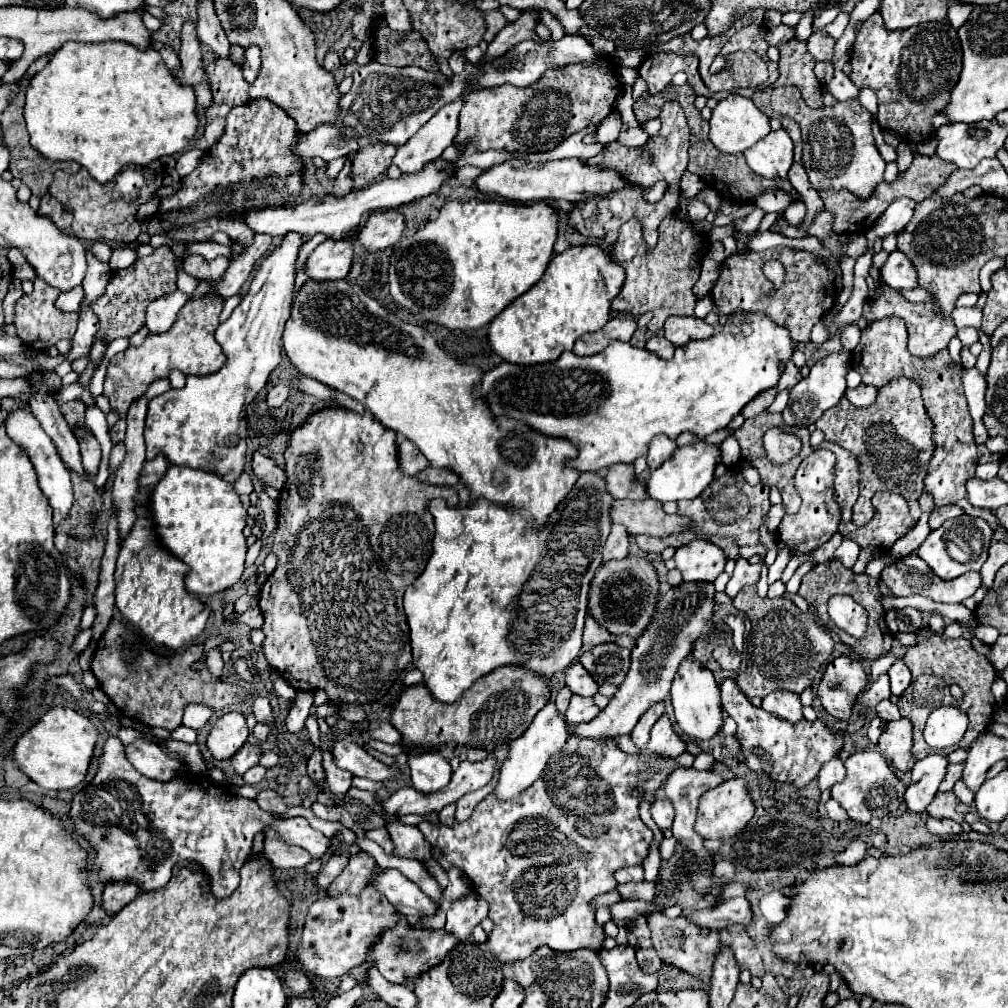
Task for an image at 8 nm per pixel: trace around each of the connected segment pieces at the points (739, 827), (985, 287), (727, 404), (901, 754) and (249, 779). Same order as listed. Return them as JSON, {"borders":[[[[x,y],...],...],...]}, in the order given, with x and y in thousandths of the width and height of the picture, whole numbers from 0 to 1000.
{"borders":[[[[726,772],[726,774],[720,774],[716,780],[702,784],[694,792],[690,823],[700,833],[718,833],[718,831],[726,831],[726,829],[734,827],[742,819],[746,810],[748,810],[748,796],[746,796],[740,774],[738,772]]],[[[986,256],[979,260],[972,268],[971,278],[974,290],[980,291],[984,285],[983,274],[989,268],[997,265],[996,256]]],[[[728,310],[712,331],[671,345],[667,357],[657,357],[649,349],[629,345],[621,339],[605,339],[595,351],[579,355],[569,349],[560,349],[546,361],[512,363],[496,359],[480,371],[478,391],[488,411],[520,417],[524,423],[544,433],[563,435],[573,444],[573,454],[565,458],[571,466],[599,468],[607,460],[627,460],[631,454],[641,452],[643,440],[651,431],[661,431],[669,437],[675,429],[683,427],[698,435],[720,425],[744,397],[772,383],[774,361],[784,359],[786,349],[788,339],[782,325],[768,321],[756,310]]],[[[901,712],[881,716],[873,728],[871,744],[887,758],[887,762],[893,766],[903,766],[909,756],[905,748],[905,716]]],[[[252,760],[252,762],[248,762],[244,768],[242,768],[242,776],[244,778],[256,778],[256,776],[260,776],[260,772],[262,772],[262,768],[264,768],[264,762],[262,760]]]]}

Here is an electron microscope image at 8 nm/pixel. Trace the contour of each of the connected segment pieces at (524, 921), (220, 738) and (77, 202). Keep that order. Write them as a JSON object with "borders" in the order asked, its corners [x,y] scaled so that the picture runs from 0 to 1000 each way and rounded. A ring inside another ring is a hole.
{"borders":[[[[567,730],[563,732],[563,736],[560,738],[560,742],[550,748],[550,752],[546,752],[546,758],[542,760],[542,764],[536,768],[536,772],[524,780],[518,788],[514,788],[512,792],[508,794],[496,794],[492,792],[490,788],[484,788],[468,806],[468,810],[458,815],[458,817],[448,817],[448,819],[438,819],[438,817],[429,817],[429,815],[419,815],[415,817],[415,821],[419,823],[421,831],[433,839],[444,855],[452,857],[470,877],[470,883],[474,887],[478,887],[478,891],[484,893],[486,897],[486,913],[490,915],[490,923],[486,925],[484,929],[484,942],[498,954],[498,956],[508,956],[512,952],[518,952],[518,950],[524,950],[530,946],[530,942],[534,942],[536,938],[544,938],[548,942],[558,942],[558,944],[567,944],[567,942],[575,942],[575,940],[585,940],[585,942],[595,942],[597,940],[597,935],[601,931],[597,919],[591,915],[589,911],[589,905],[591,901],[587,899],[587,893],[593,889],[593,887],[599,887],[603,883],[609,883],[613,879],[611,871],[609,871],[609,865],[615,863],[615,861],[621,861],[621,859],[631,859],[631,857],[637,857],[637,853],[641,851],[643,847],[643,841],[645,841],[645,835],[647,835],[647,823],[637,815],[635,812],[635,806],[633,806],[633,800],[637,796],[637,792],[641,792],[643,796],[649,794],[649,788],[651,784],[661,776],[661,772],[671,764],[675,762],[675,758],[671,756],[671,752],[663,752],[663,750],[655,750],[655,748],[647,748],[647,746],[641,746],[641,748],[621,748],[617,746],[607,732],[595,732],[595,734],[587,734],[587,732],[575,732],[575,730]],[[581,764],[591,764],[593,770],[581,770],[579,766]]],[[[228,706],[216,712],[204,738],[214,754],[226,754],[244,738],[246,730],[248,722],[244,720],[242,708]]],[[[155,163],[147,165],[145,169],[147,173],[143,175],[139,167],[125,167],[107,183],[97,183],[83,169],[79,169],[77,173],[58,171],[54,173],[54,179],[50,183],[50,192],[54,192],[54,196],[58,196],[58,200],[62,200],[73,212],[71,220],[73,234],[91,240],[113,238],[131,242],[141,230],[141,220],[137,218],[139,202],[147,200],[153,194],[153,190],[161,187],[161,169],[155,167]]]]}

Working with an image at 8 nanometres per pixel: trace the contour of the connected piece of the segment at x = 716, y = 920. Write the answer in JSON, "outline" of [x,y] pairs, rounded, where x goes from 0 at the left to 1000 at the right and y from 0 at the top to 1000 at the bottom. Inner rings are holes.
{"outline":[[[740,889],[734,891],[726,891],[720,893],[708,901],[698,901],[698,903],[690,903],[683,909],[685,913],[692,915],[692,919],[700,919],[700,921],[708,921],[708,923],[716,923],[722,917],[736,917],[742,919],[748,911],[744,895]]]}

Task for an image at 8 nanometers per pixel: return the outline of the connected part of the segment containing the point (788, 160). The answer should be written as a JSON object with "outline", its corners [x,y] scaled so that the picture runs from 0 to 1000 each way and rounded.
{"outline":[[[780,129],[764,131],[738,151],[742,165],[758,177],[780,177],[788,157],[788,143]]]}

